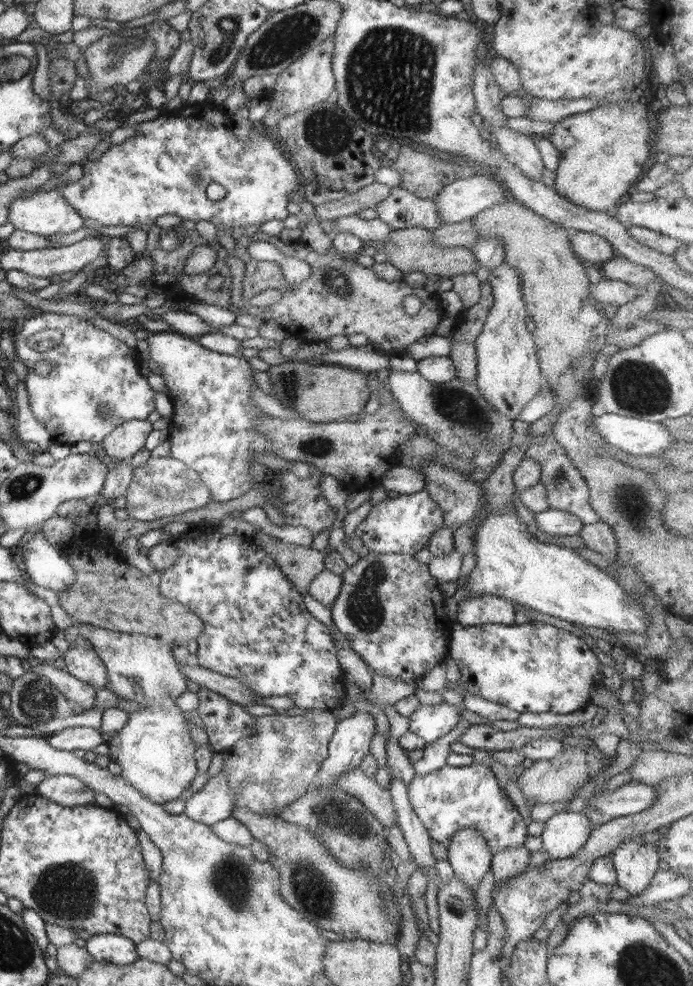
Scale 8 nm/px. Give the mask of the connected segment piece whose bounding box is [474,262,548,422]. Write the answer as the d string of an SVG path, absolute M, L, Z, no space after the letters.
M505 262L491 269L487 281L492 287L494 302L482 332L474 342L477 356L474 383L488 405L512 422L520 417L528 402L548 386L541 373L532 333L526 329L527 310L522 298L520 277L519 272Z

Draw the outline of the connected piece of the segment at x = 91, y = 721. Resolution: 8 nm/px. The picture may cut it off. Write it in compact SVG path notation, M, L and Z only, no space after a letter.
M32 670L14 679L14 685L9 693L11 705L7 712L9 719L15 724L29 726L41 735L46 732L58 733L68 728L86 727L100 728L102 722L102 710L85 710L80 714L75 714L72 709L73 702L67 699L67 696L56 686L53 686L46 677L36 675Z

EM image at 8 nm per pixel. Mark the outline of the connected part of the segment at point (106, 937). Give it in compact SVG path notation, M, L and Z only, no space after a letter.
M113 934L91 935L86 940L85 948L97 962L128 965L139 960L136 944L124 936Z

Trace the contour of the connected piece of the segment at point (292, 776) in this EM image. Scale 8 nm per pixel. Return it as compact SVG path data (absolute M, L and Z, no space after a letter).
M314 710L297 716L257 716L255 731L249 737L220 751L223 756L221 772L233 790L234 808L248 807L262 816L274 815L275 811L304 796L329 755L328 743L337 724L336 715L328 710Z

